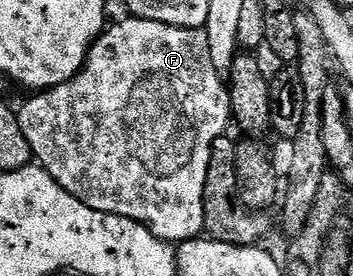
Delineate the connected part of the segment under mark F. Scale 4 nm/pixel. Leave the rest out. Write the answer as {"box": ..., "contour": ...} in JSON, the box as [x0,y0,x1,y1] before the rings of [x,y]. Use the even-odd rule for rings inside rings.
{"box":[16,18,232,242],"contour":[[[129,18],[129,19],[130,19],[130,20],[122,20],[122,21],[120,21],[120,22],[119,22],[119,24],[118,24],[118,25],[116,25],[116,26],[115,26],[115,28],[113,28],[113,26],[110,26],[110,27],[107,27],[107,28],[106,28],[106,29],[105,29],[105,31],[103,31],[103,33],[102,33],[102,35],[101,35],[101,36],[99,36],[99,37],[98,37],[98,39],[97,39],[97,40],[95,40],[95,42],[94,42],[94,44],[93,44],[93,45],[92,45],[92,47],[90,47],[90,55],[89,55],[89,56],[87,56],[87,57],[86,57],[86,66],[85,66],[85,68],[82,68],[82,69],[80,69],[80,70],[79,70],[79,71],[78,71],[78,73],[76,73],[76,75],[74,75],[74,77],[72,77],[72,78],[71,78],[71,79],[70,79],[70,80],[69,80],[69,81],[68,81],[68,82],[64,82],[64,83],[63,83],[63,84],[61,84],[61,85],[60,85],[60,86],[56,86],[56,87],[55,87],[55,88],[48,88],[48,89],[45,89],[45,90],[42,90],[42,91],[39,91],[39,92],[38,92],[38,93],[37,93],[37,94],[34,94],[34,95],[31,95],[31,96],[34,96],[34,97],[32,97],[32,98],[31,98],[31,100],[30,100],[30,101],[28,101],[28,102],[27,102],[27,104],[26,104],[26,105],[24,105],[24,106],[23,106],[23,108],[22,108],[22,109],[21,109],[21,108],[20,108],[20,107],[19,107],[19,108],[18,108],[18,109],[17,109],[17,112],[16,112],[16,115],[17,115],[17,118],[18,118],[18,121],[19,121],[19,122],[20,122],[20,130],[21,130],[21,131],[22,131],[22,133],[23,133],[23,134],[24,134],[24,138],[25,138],[25,139],[26,139],[26,141],[27,141],[27,142],[28,142],[28,146],[29,146],[29,147],[30,147],[30,150],[31,150],[31,153],[32,153],[32,156],[33,156],[33,159],[34,159],[34,160],[35,160],[35,161],[37,161],[37,163],[38,163],[38,164],[39,164],[39,165],[41,165],[41,167],[43,167],[43,168],[45,168],[45,170],[46,170],[46,172],[47,172],[47,174],[49,174],[49,175],[50,175],[50,177],[51,177],[51,178],[52,178],[52,179],[53,179],[53,180],[54,180],[54,181],[55,181],[55,182],[56,182],[56,183],[57,183],[57,184],[59,184],[59,185],[60,185],[60,187],[62,187],[62,188],[63,188],[63,189],[64,189],[64,190],[68,190],[68,191],[69,191],[69,192],[70,192],[70,193],[71,193],[71,194],[72,194],[72,195],[73,195],[73,196],[74,196],[74,197],[75,197],[75,198],[76,198],[76,199],[78,199],[78,200],[79,200],[79,201],[80,201],[80,202],[84,202],[84,203],[85,203],[85,204],[86,204],[86,205],[87,205],[87,206],[88,206],[88,207],[89,207],[89,208],[91,208],[91,209],[92,209],[92,210],[100,210],[100,211],[101,211],[101,212],[107,212],[107,213],[108,213],[108,214],[116,214],[116,215],[117,215],[117,216],[127,216],[127,217],[128,217],[128,218],[129,218],[129,219],[130,219],[130,220],[134,220],[134,221],[135,221],[135,222],[137,222],[137,224],[142,224],[142,225],[143,225],[143,226],[145,226],[145,228],[149,228],[149,230],[150,230],[150,232],[151,232],[151,234],[153,234],[153,235],[154,235],[154,236],[159,236],[159,238],[161,238],[161,239],[162,239],[162,240],[165,240],[165,241],[167,241],[167,242],[181,242],[181,241],[184,241],[184,240],[196,240],[196,239],[199,239],[199,237],[201,237],[201,236],[202,236],[202,235],[203,235],[203,232],[204,232],[204,229],[205,229],[205,227],[206,227],[206,219],[205,219],[205,218],[204,218],[204,202],[205,202],[205,201],[206,201],[206,200],[207,200],[207,198],[208,198],[208,192],[206,192],[206,183],[208,183],[208,177],[207,177],[207,176],[205,176],[205,174],[204,174],[204,173],[203,173],[203,172],[184,172],[184,173],[182,173],[182,177],[181,177],[181,179],[173,179],[173,178],[168,178],[168,177],[167,177],[167,176],[166,176],[166,175],[164,175],[164,173],[163,173],[163,172],[162,172],[162,171],[160,171],[160,170],[157,170],[157,169],[156,169],[156,168],[154,168],[154,167],[153,167],[153,165],[152,165],[152,162],[147,162],[147,161],[145,161],[145,160],[142,160],[142,159],[139,159],[139,158],[138,158],[138,157],[139,157],[139,155],[140,155],[140,154],[141,154],[141,152],[142,152],[142,150],[141,150],[141,148],[139,148],[139,147],[138,147],[138,146],[137,146],[137,145],[135,145],[135,142],[136,142],[136,140],[135,140],[135,137],[134,137],[134,136],[133,136],[133,134],[134,134],[134,132],[133,132],[133,129],[134,129],[134,130],[135,130],[135,133],[136,133],[136,134],[137,134],[137,133],[139,133],[139,132],[141,132],[141,131],[142,131],[142,127],[141,127],[141,124],[143,124],[143,121],[142,121],[142,118],[143,118],[143,116],[141,116],[141,115],[140,115],[140,114],[139,114],[139,113],[138,113],[138,112],[135,112],[135,113],[132,113],[132,112],[131,112],[131,110],[130,110],[130,109],[129,109],[129,103],[130,103],[130,101],[129,101],[129,92],[132,92],[132,88],[134,88],[134,86],[136,86],[136,88],[134,88],[134,90],[136,90],[136,94],[134,94],[134,96],[136,96],[136,98],[144,98],[144,100],[146,100],[146,98],[150,98],[150,102],[156,102],[156,108],[160,108],[160,106],[162,106],[162,104],[160,104],[160,102],[166,102],[166,104],[164,104],[164,106],[166,106],[166,108],[168,108],[168,106],[170,106],[170,104],[172,104],[172,106],[174,106],[174,104],[176,104],[176,102],[172,102],[172,100],[174,100],[174,98],[178,98],[178,96],[184,96],[184,100],[186,100],[186,104],[184,104],[184,106],[186,106],[186,110],[192,110],[192,112],[194,112],[194,116],[196,116],[196,120],[198,120],[198,124],[200,124],[200,134],[204,134],[204,138],[208,138],[208,140],[210,140],[210,141],[212,141],[212,142],[213,142],[213,143],[214,143],[214,144],[215,144],[215,145],[217,145],[217,144],[218,144],[218,143],[219,143],[219,141],[221,141],[221,136],[222,136],[222,131],[224,131],[224,130],[225,130],[225,128],[226,128],[226,127],[228,127],[228,126],[229,126],[229,127],[231,127],[231,124],[232,124],[232,113],[231,113],[231,110],[230,110],[230,93],[229,93],[229,91],[228,91],[228,88],[227,88],[227,85],[226,85],[226,84],[225,84],[225,83],[224,83],[224,76],[223,76],[223,73],[222,73],[222,72],[221,72],[221,71],[218,71],[218,69],[217,69],[217,68],[216,68],[216,66],[214,66],[214,65],[213,65],[213,62],[212,62],[212,52],[211,52],[211,50],[210,50],[210,49],[209,49],[209,36],[208,36],[208,34],[207,34],[207,33],[206,33],[206,31],[204,31],[204,30],[203,30],[203,29],[200,29],[200,28],[177,28],[177,27],[176,27],[176,26],[168,26],[168,25],[167,25],[167,24],[161,24],[161,23],[160,23],[160,22],[156,22],[156,21],[155,21],[155,20],[139,20],[139,19],[137,19],[137,18]],[[131,116],[132,116],[132,119],[131,119],[131,127],[132,127],[132,128],[133,128],[133,129],[132,129],[132,128],[131,128],[131,127],[130,127],[130,129],[128,129],[128,128],[126,128],[126,129],[124,129],[124,130],[123,130],[123,132],[122,132],[122,128],[121,128],[121,124],[124,124],[124,123],[126,123],[126,122],[127,122],[127,120],[128,120],[128,119],[130,119],[130,117],[131,117]]]}

